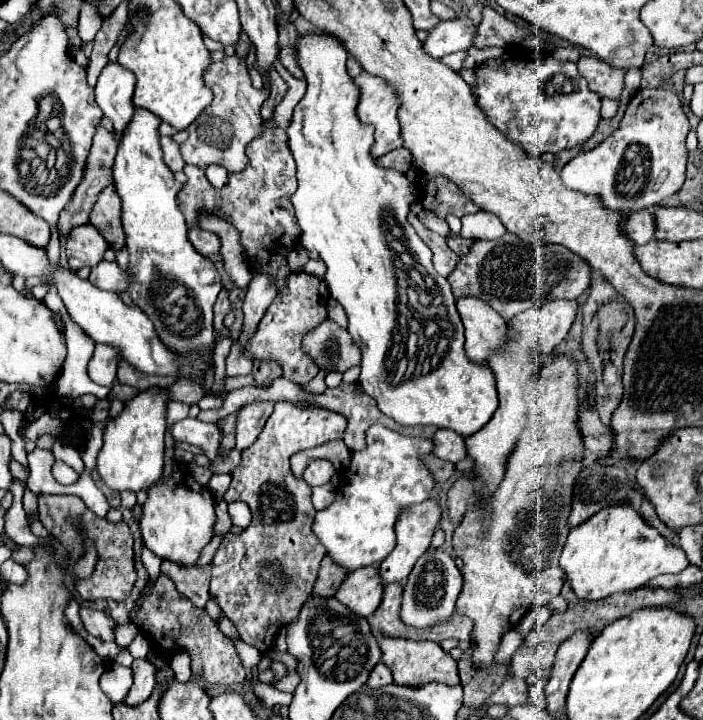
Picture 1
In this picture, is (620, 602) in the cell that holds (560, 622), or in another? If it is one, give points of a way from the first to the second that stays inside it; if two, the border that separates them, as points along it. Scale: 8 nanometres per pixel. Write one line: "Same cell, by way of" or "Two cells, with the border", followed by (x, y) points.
Same cell, by way of (618, 611)

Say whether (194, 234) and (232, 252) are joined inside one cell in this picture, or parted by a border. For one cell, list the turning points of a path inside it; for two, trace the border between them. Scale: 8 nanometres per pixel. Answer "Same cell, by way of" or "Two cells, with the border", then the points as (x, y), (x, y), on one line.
Two cells, with the border (200, 227), (206, 229), (207, 231), (215, 232), (215, 235), (218, 235), (220, 241), (219, 252)

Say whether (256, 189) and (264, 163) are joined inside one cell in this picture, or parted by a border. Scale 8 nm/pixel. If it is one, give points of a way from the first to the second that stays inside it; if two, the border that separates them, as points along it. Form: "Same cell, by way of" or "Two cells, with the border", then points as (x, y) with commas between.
Same cell, by way of (260, 167)

